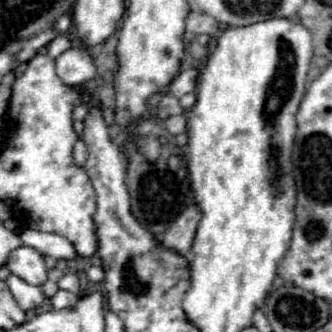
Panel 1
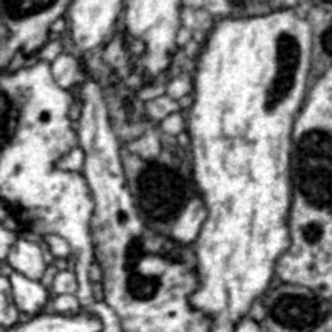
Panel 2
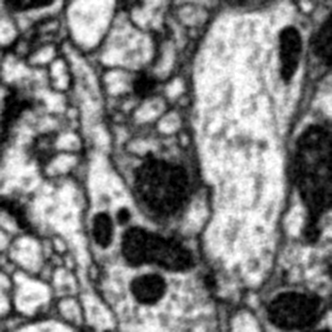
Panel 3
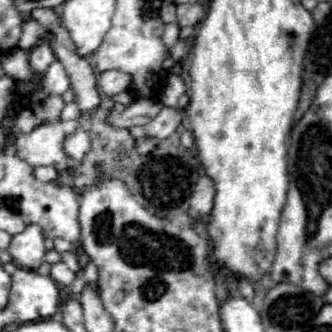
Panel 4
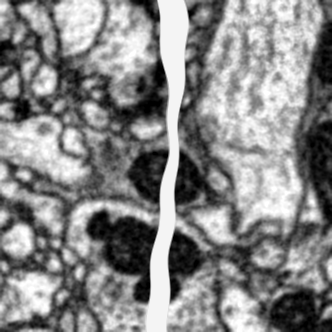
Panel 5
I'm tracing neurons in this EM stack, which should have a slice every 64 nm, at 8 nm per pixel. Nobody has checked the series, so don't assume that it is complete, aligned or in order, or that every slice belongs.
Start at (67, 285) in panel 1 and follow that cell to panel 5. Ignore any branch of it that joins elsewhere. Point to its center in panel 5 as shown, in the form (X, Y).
(54, 264)

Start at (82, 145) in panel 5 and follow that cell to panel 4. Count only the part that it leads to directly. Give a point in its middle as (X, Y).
(77, 144)

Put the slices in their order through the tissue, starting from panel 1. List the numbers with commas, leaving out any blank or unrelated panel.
1, 2, 3, 4, 5

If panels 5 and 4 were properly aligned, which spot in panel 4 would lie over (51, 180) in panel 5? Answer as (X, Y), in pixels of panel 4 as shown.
(61, 181)

